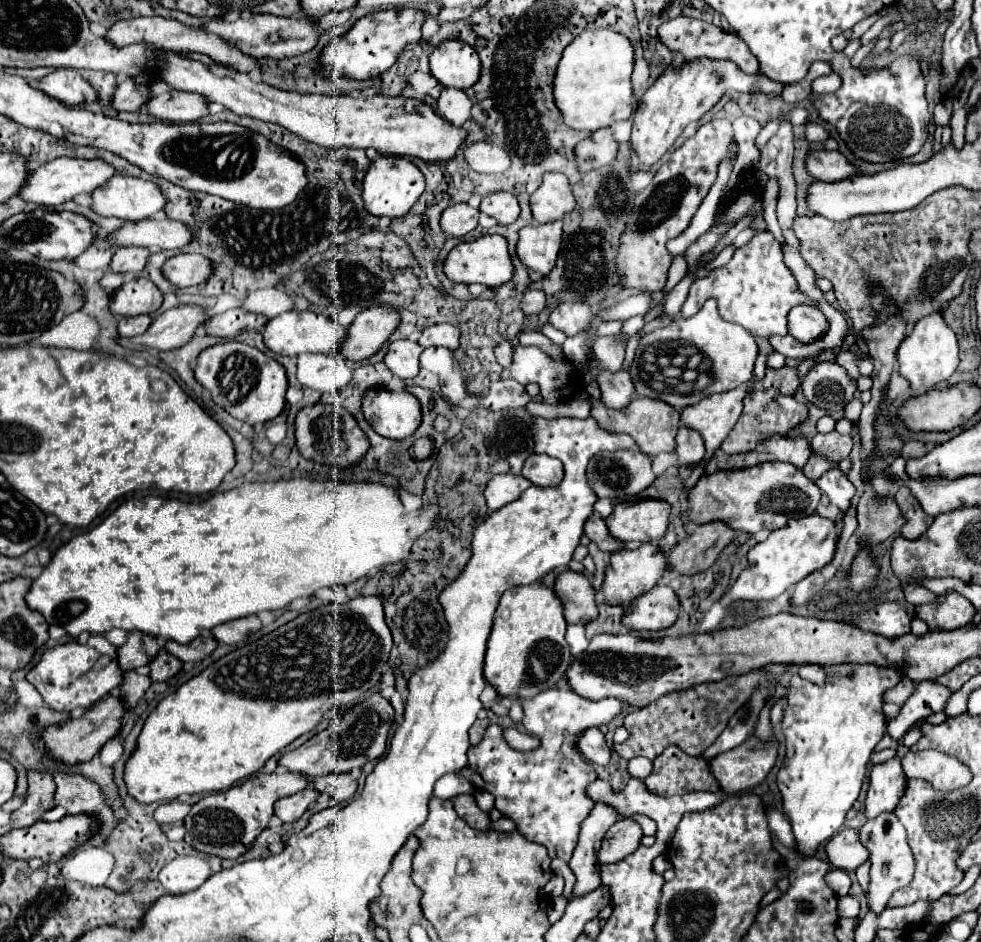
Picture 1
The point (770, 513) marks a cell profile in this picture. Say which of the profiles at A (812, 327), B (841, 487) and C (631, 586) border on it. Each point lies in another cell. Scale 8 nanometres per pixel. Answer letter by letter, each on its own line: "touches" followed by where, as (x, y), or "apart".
A: apart
B: touches (819, 487)
C: apart

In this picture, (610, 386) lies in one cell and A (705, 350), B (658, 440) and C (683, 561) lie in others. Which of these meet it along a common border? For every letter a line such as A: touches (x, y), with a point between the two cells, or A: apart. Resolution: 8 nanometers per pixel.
A: touches (633, 383)
B: touches (614, 408)
C: apart

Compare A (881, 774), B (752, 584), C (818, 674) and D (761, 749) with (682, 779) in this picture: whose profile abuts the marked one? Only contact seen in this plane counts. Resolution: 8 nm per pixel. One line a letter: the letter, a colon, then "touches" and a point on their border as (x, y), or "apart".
A: apart
B: apart
C: apart
D: touches (713, 774)

